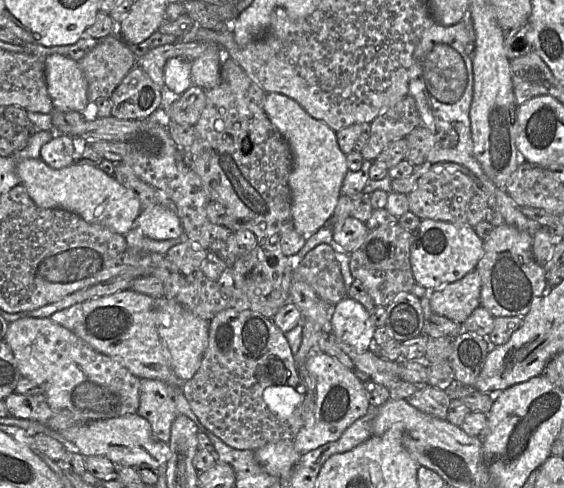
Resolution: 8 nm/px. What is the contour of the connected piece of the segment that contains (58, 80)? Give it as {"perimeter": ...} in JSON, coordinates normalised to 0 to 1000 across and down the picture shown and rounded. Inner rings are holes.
{"perimeter":[[[90,111],[80,119],[78,135],[83,184],[96,223],[110,230],[135,227],[152,232],[152,244],[167,246],[165,234],[154,232],[158,227],[154,168],[138,127],[108,111]]]}

